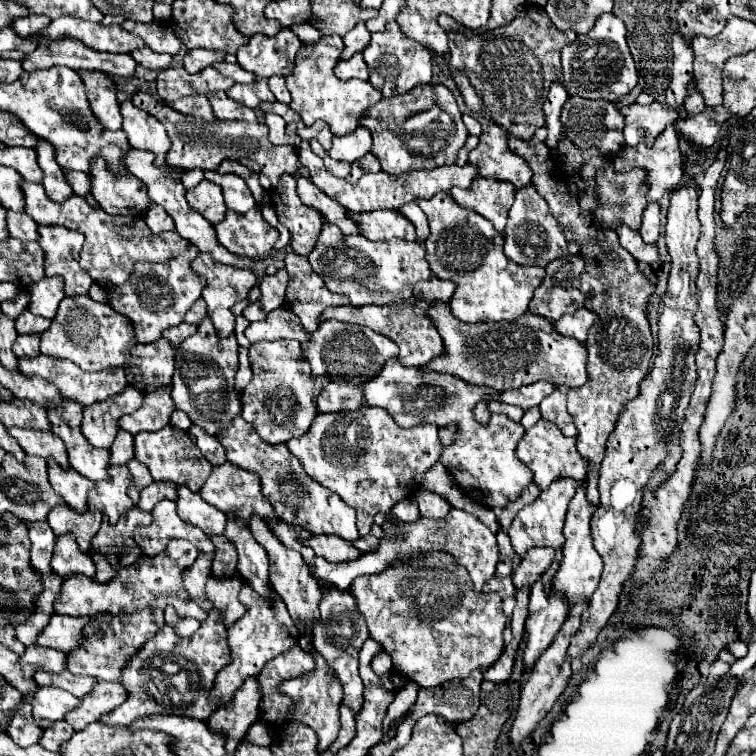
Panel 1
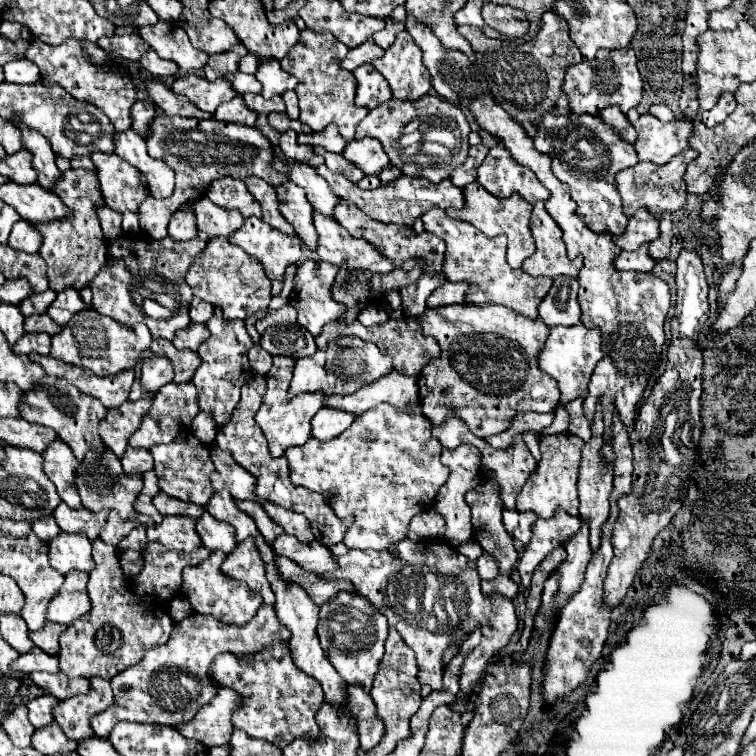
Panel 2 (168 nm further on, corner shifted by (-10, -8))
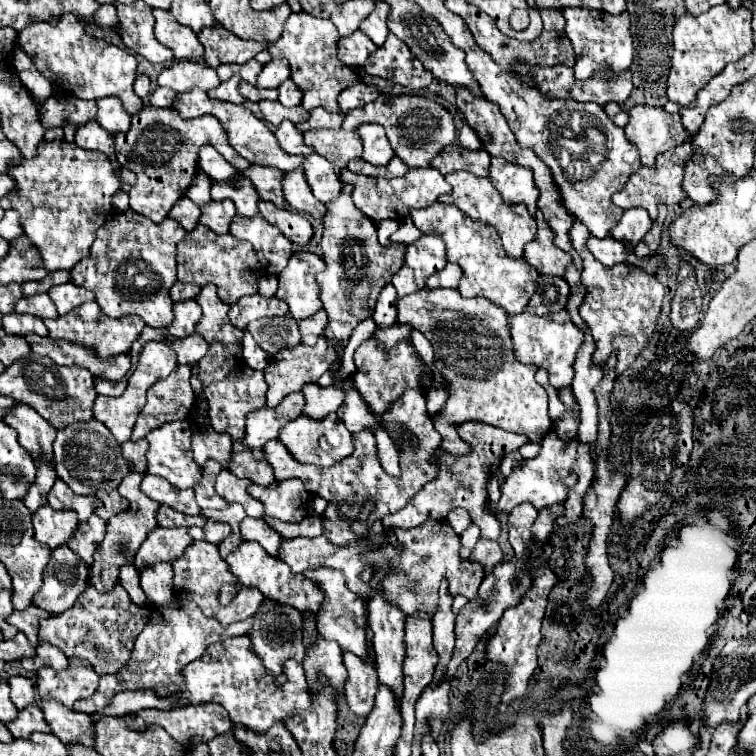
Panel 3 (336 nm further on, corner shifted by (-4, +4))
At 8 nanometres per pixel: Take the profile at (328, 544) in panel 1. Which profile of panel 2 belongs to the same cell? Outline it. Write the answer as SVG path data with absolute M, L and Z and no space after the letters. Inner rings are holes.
M282 534L278 536L278 540L270 544L270 548L274 548L278 556L286 556L288 560L294 560L300 568L306 568L306 572L326 574L338 568L332 552L324 544L318 544L318 540L300 542L294 536Z

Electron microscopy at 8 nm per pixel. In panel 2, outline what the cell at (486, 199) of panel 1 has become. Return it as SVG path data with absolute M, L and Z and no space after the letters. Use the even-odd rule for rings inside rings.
M478 182L468 184L466 188L462 188L462 192L464 192L464 208L452 210L452 212L446 212L446 214L450 218L456 218L456 220L462 220L462 222L476 226L486 236L506 234L506 238L508 238L508 254L506 254L508 264L512 268L520 268L522 262L528 256L534 254L534 238L532 238L532 232L530 232L532 206L524 198L520 198L518 194L500 200L500 198L492 196L490 192L486 192L486 188L482 188Z

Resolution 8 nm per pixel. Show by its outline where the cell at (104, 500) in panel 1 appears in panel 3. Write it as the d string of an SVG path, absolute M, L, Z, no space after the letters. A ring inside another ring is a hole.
M94 418L84 424L72 424L72 428L64 428L64 432L56 434L54 468L58 478L64 480L76 494L116 490L118 484L124 480L124 476L132 470L130 462L124 460L120 452L120 444L114 440L110 430Z

